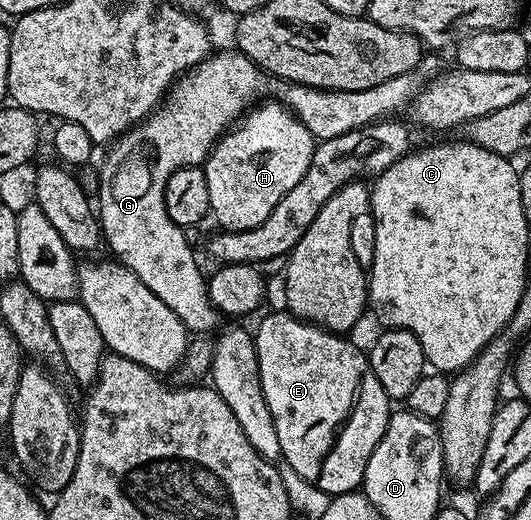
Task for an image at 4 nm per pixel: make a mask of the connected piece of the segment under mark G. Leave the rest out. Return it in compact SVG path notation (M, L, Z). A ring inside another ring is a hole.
M239 50L232 52L213 51L195 68L189 68L183 76L168 90L167 96L161 100L160 105L152 111L146 119L132 125L123 136L119 137L107 149L108 161L100 172L100 204L98 200L98 219L103 243L113 257L125 268L129 268L148 289L178 318L185 328L192 334L208 334L215 326L218 313L208 297L208 281L205 273L200 273L200 264L188 245L185 229L180 228L166 214L166 182L170 174L179 168L194 168L203 165L212 153L212 147L217 144L221 136L233 127L255 105L265 98L275 98L288 111L293 112L303 122L306 130L310 130L317 142L338 138L338 134L353 132L374 124L377 120L387 120L401 115L403 110L411 109L416 95L421 92L424 85L442 71L439 55L428 54L414 66L414 70L406 70L406 74L398 74L398 78L390 78L390 82L381 82L378 86L370 86L370 90L346 90L335 92L325 88L311 88L301 84L290 84L286 80L279 80L277 76L269 76L262 71L250 58L246 58Z

